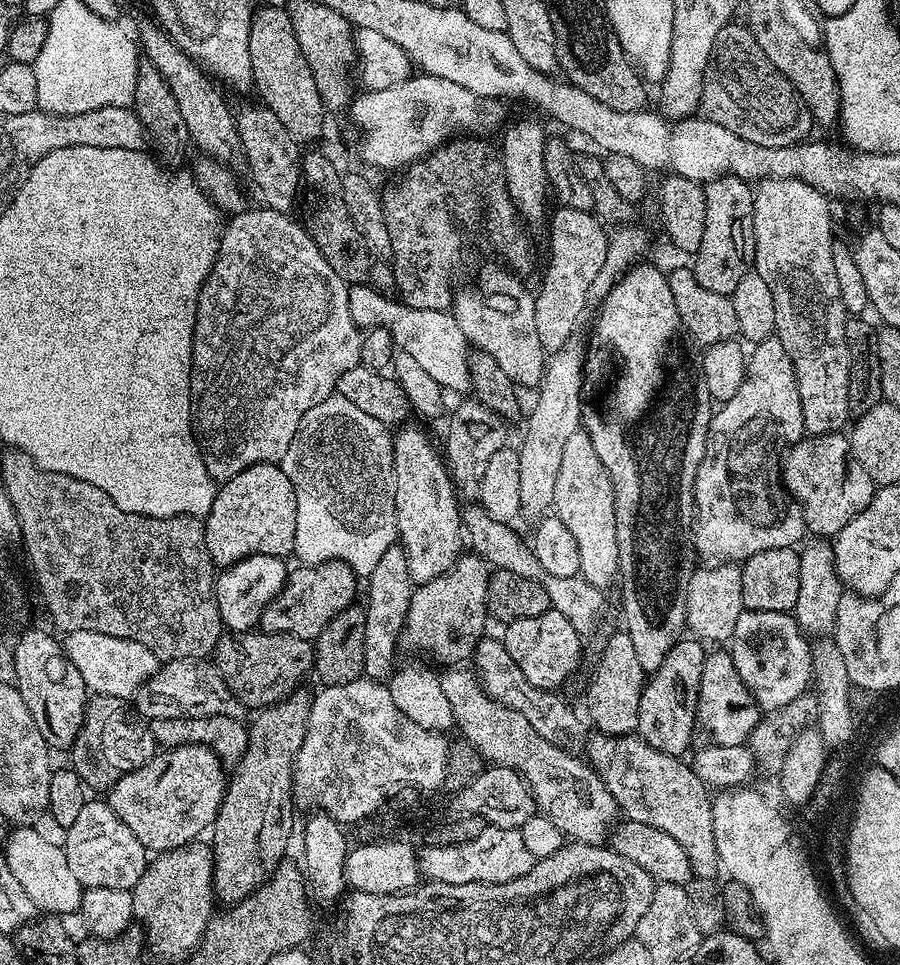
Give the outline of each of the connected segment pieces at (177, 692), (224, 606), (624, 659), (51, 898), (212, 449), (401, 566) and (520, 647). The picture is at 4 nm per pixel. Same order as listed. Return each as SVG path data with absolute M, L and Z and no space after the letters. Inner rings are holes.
M170 660L157 667L134 697L135 711L145 721L158 718L206 718L207 716L239 717L242 705L211 663L199 660Z
M247 556L246 559L239 560L239 562L237 562L236 564L225 567L223 571L221 571L224 573L222 573L221 576L219 573L219 575L215 577L214 587L216 589L216 601L218 602L218 610L220 611L220 623L225 629L227 629L229 633L235 634L238 632L250 632L253 631L253 629L255 629L257 625L259 625L260 616L266 610L266 606L269 604L269 602L271 602L272 599L274 599L274 597L280 594L290 575L289 565L286 566L284 565L284 563L285 561L279 556Z
M619 630L604 644L600 652L600 661L592 672L592 681L588 684L588 712L592 715L595 731L605 732L607 736L625 736L636 732L638 718L638 702L644 693L646 674L642 666L638 666L638 657L634 654L634 646L630 642L627 631Z
M20 826L8 840L2 852L2 858L8 863L10 874L18 878L22 890L30 894L30 902L36 904L37 909L44 914L55 914L65 918L71 912L75 913L80 907L80 899L84 896L84 888L74 878L70 866L66 862L66 854L59 843L47 840L37 829L32 826Z
M267 206L249 207L247 210L235 213L232 221L223 225L220 234L220 249L216 255L214 266L206 278L200 291L200 301L196 304L196 325L192 339L192 373L190 374L190 394L192 395L192 430L196 443L200 445L200 457L210 474L210 478L223 482L242 474L242 470L251 464L274 464L283 461L286 450L306 414L306 410L314 410L318 402L336 392L336 383L346 370L361 367L360 344L362 332L351 318L348 302L349 285L345 284L338 274L326 262L318 250L318 246L308 235L303 223L295 224L289 213L279 212ZM224 372L232 372L232 385L228 392L232 396L224 396Z
M393 546L382 554L378 566L366 578L368 584L368 604L363 605L366 614L366 650L364 651L363 675L369 680L387 681L394 671L392 655L404 630L404 619L410 606L412 589L410 566L406 566L406 554L403 548Z
M549 610L538 617L518 618L516 621L505 623L502 630L504 630L502 639L506 650L510 650L510 658L514 658L518 670L522 670L522 674L526 674L526 678L534 686L549 690L559 689L559 684L580 664L581 633L576 632L574 626L570 626L570 622L566 622L566 618L562 618L562 614Z

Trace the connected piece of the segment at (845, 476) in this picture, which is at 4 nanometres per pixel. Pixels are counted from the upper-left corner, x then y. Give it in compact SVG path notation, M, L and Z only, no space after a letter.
M843 431L827 432L821 436L805 435L787 449L782 461L782 479L789 496L800 507L804 527L816 538L835 538L856 514L863 510L872 500L874 485L870 474L857 462L852 454L849 437Z

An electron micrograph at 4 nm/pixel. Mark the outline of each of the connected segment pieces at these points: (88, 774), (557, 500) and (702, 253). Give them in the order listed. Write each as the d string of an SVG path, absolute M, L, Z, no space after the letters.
M93 695L88 701L88 713L84 715L84 728L80 732L80 739L75 740L70 749L70 767L80 775L85 789L112 789L120 778L150 762L158 752L151 727L131 711L128 713L124 707L125 705L113 696Z
M587 431L570 434L570 440L562 450L562 466L558 466L558 482L554 486L554 515L574 534L578 542L580 559L579 575L586 582L605 589L606 584L617 577L618 538L616 537L616 515L614 514L614 490L606 474L606 466L594 454Z
M719 176L704 184L706 194L706 230L702 233L702 244L694 252L696 264L694 271L698 282L706 286L706 290L714 290L718 294L731 297L734 286L738 286L741 278L746 278L748 272L753 271L756 262L756 247L754 246L754 202L753 189L749 181L737 176Z

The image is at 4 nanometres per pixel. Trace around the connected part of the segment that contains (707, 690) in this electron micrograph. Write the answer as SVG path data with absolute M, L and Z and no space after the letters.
M709 651L702 666L702 682L698 690L696 718L699 727L704 728L707 739L718 746L738 746L745 743L756 723L760 720L762 709L752 697L752 689L742 682L738 670L732 661L731 651Z

